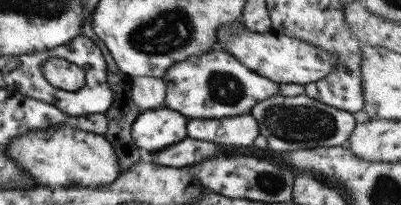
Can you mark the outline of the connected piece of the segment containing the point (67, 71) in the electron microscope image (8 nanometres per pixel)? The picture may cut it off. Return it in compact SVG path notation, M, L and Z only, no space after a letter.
M49 57L40 68L43 77L58 90L72 92L84 87L84 71L65 59Z

